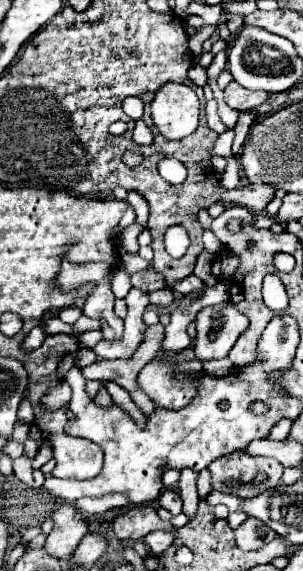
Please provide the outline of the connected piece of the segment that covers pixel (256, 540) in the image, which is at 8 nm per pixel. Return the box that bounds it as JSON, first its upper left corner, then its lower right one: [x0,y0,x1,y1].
[234,518,276,550]

